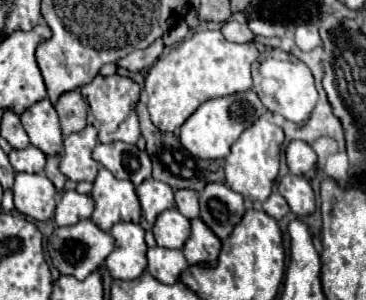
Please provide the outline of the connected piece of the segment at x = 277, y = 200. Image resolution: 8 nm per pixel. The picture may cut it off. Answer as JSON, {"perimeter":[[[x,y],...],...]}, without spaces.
{"perimeter":[[[275,190],[275,192],[263,202],[263,210],[265,210],[271,218],[279,220],[279,218],[283,218],[283,216],[289,212],[289,204],[287,204],[287,200]]]}

